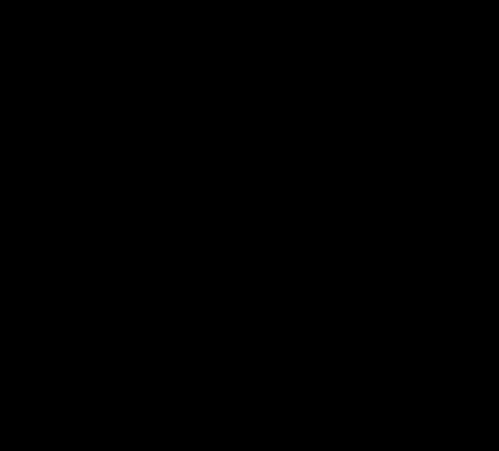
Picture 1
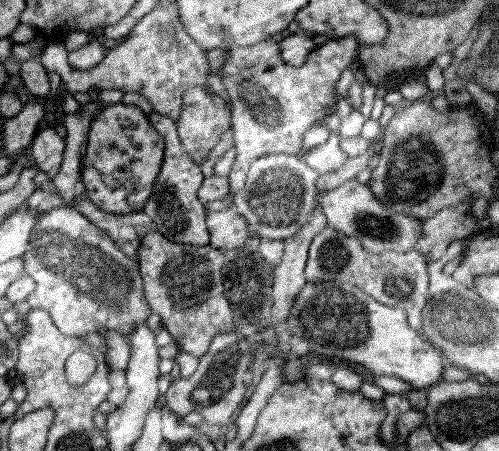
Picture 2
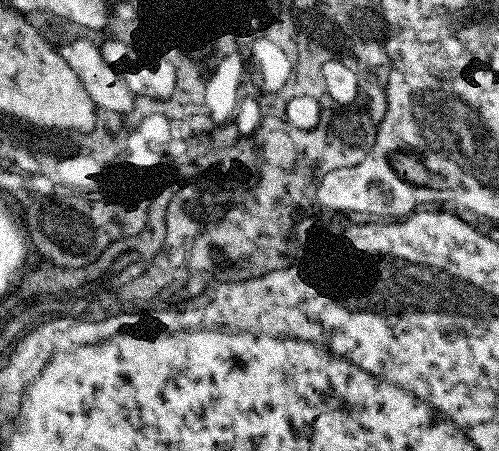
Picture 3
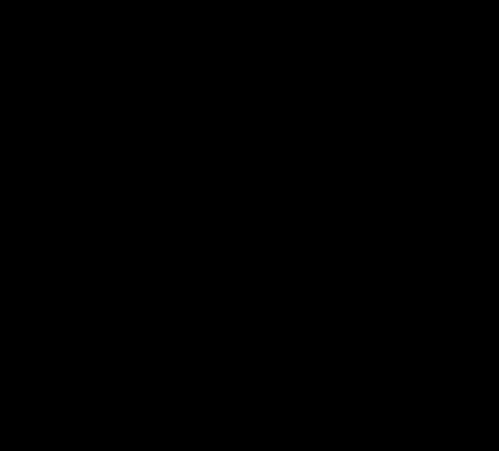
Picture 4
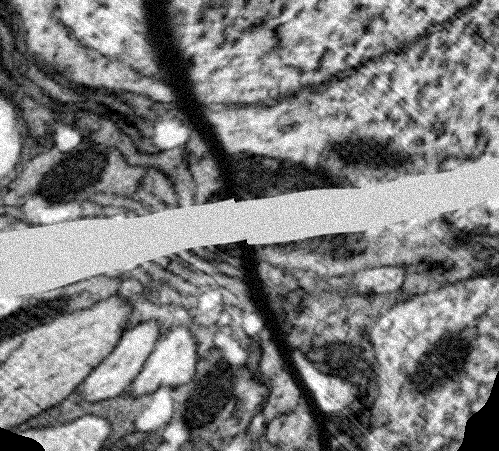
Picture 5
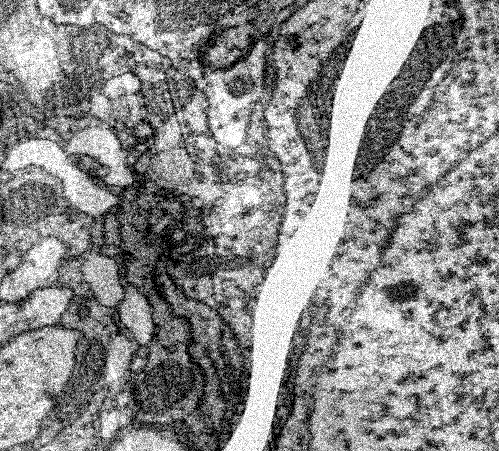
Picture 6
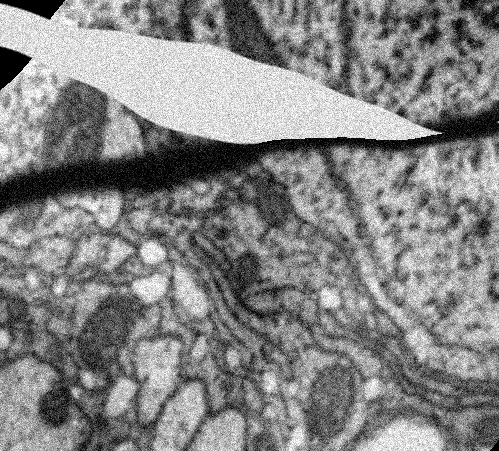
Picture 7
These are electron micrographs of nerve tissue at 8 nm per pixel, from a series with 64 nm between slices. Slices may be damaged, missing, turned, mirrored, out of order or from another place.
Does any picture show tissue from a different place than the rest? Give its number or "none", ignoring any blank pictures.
2

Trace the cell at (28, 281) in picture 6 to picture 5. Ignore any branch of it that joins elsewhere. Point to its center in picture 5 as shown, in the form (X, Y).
(173, 361)

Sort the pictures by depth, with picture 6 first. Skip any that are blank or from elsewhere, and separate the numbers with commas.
6, 3, 7, 5

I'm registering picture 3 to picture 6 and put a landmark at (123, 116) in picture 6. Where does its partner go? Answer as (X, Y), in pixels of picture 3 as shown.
(309, 85)

